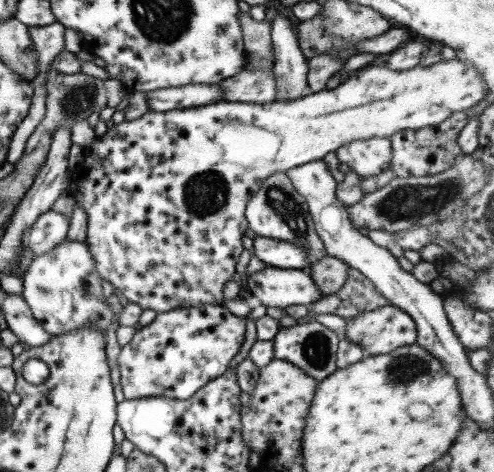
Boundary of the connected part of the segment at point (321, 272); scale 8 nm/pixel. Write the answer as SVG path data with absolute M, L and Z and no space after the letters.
M324 253L324 257L310 267L313 282L316 282L318 291L325 297L336 293L345 284L350 269L344 260L328 253Z

